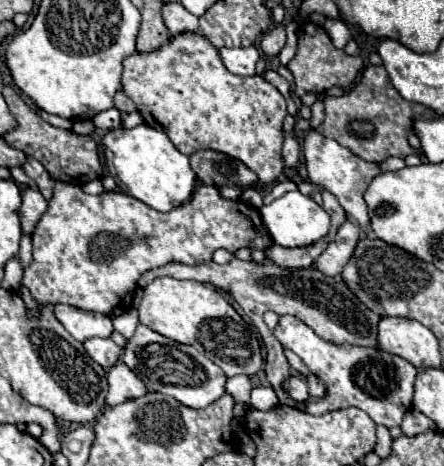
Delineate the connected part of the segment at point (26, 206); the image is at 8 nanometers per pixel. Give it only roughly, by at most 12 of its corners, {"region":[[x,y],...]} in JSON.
{"region":[[24,190],[20,216],[24,234],[46,212],[48,202],[38,190]]}

